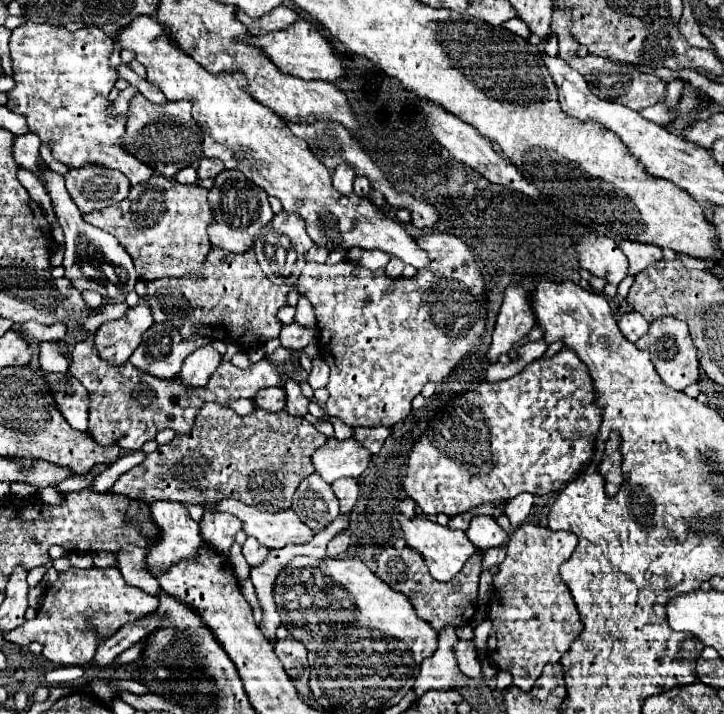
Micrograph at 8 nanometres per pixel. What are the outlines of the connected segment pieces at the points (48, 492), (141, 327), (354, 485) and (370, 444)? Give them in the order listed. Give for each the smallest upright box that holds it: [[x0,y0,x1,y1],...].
[[38,487,64,505],[94,299,152,365],[332,477,358,515],[354,427,390,453]]

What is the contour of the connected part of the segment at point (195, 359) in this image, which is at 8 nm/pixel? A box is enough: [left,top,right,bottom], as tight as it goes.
[178,347,222,387]

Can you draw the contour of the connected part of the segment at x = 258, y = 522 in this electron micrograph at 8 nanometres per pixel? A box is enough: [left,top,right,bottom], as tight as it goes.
[200,499,314,549]

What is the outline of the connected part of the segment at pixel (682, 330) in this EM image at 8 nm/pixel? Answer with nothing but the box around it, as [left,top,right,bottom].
[636,317,700,391]

